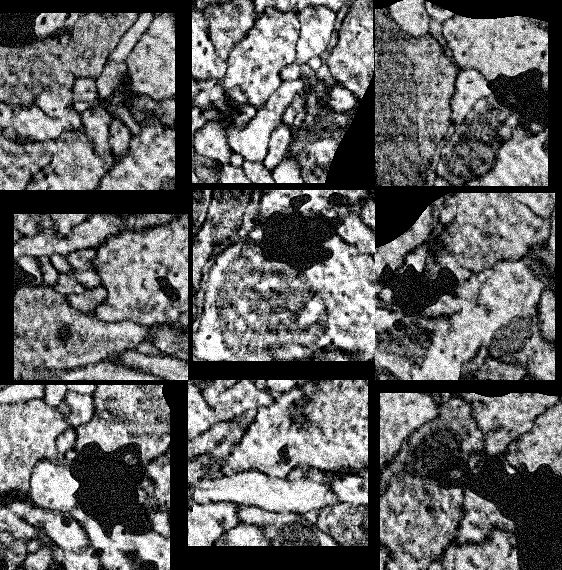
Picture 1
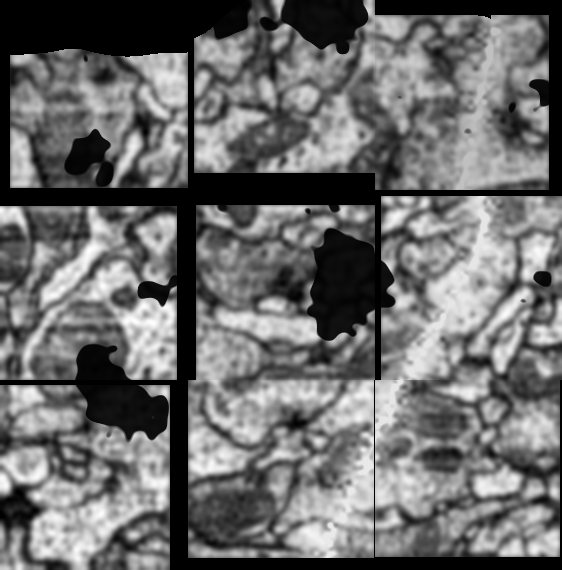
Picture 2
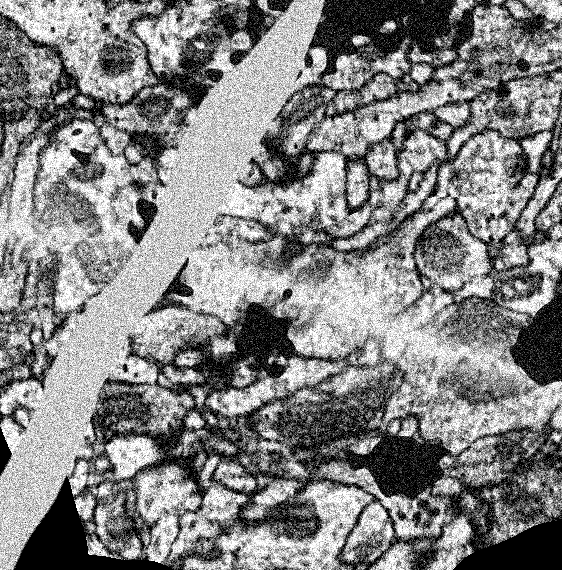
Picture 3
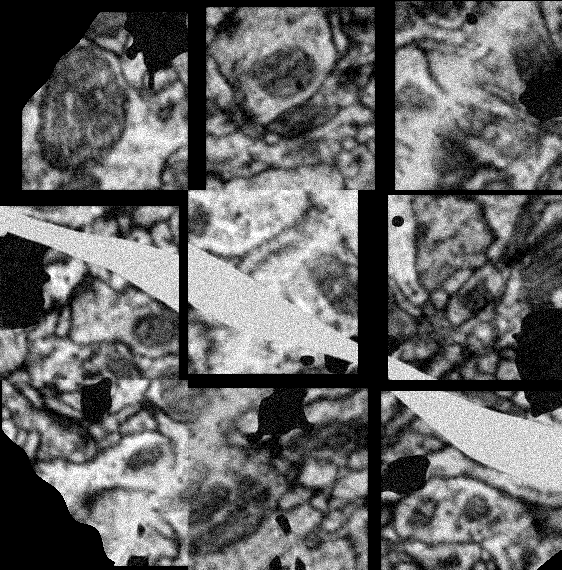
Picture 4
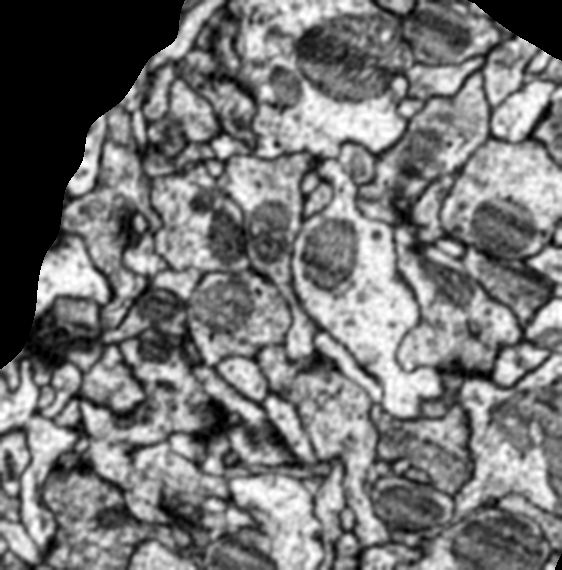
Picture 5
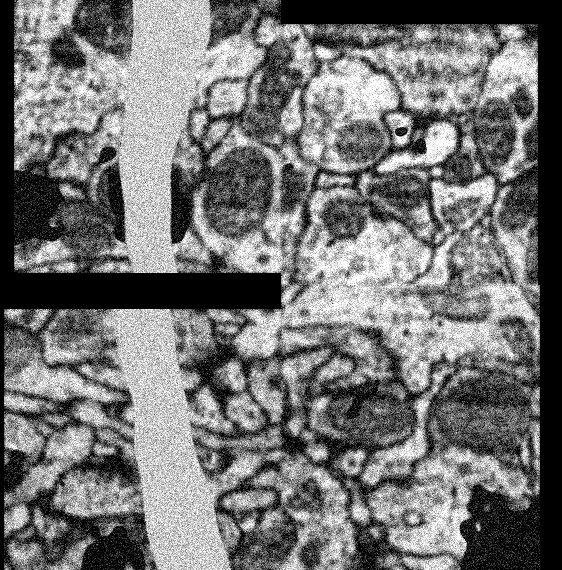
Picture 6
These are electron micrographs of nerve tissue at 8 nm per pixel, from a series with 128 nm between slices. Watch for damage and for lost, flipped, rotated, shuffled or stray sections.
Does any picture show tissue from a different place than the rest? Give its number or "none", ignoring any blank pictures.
none

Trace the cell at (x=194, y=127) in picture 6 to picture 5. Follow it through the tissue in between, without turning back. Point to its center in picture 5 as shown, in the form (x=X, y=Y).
(x=311, y=181)

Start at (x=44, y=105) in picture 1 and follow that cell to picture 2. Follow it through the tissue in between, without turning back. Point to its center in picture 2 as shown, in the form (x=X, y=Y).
(x=275, y=302)

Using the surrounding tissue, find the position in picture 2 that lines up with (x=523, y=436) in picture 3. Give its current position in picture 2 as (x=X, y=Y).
(x=445, y=523)

